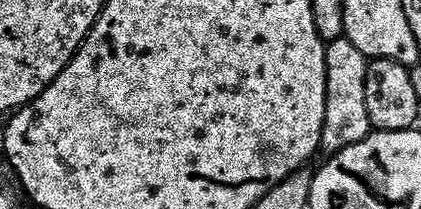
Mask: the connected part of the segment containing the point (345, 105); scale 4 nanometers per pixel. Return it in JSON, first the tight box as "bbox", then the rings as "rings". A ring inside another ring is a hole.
{"bbox":[320,36,373,154],"rings":[[[344,36],[327,42],[324,47],[324,58],[326,59],[326,103],[322,115],[322,131],[320,132],[320,149],[325,154],[337,153],[342,147],[350,143],[358,143],[358,139],[366,139],[368,133],[373,132],[370,123],[370,115],[366,115],[366,67],[369,58],[354,47]]]}

